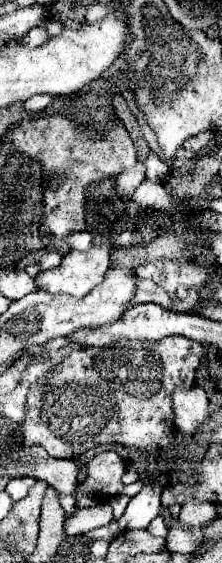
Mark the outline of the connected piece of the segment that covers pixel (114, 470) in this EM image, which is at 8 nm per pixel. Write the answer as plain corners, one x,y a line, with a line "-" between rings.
115,450
101,452
87,464
87,478
81,486
97,500
117,496
123,490
121,476
125,474
125,468
125,460

